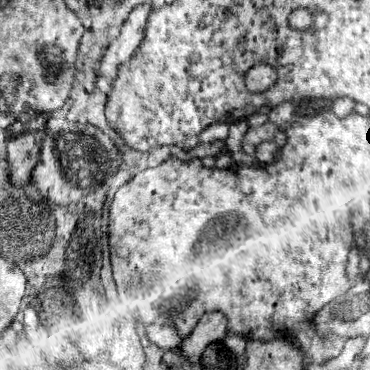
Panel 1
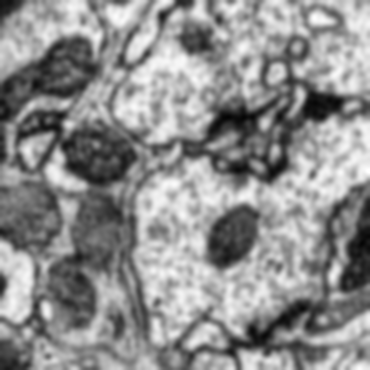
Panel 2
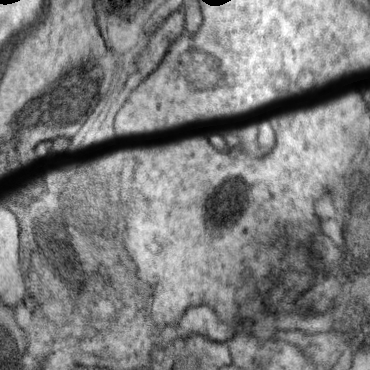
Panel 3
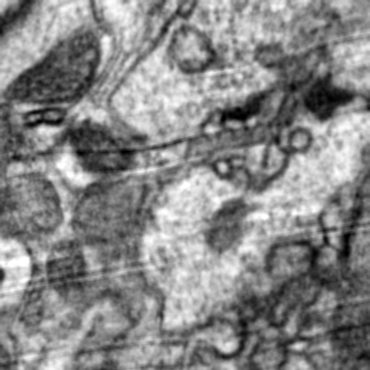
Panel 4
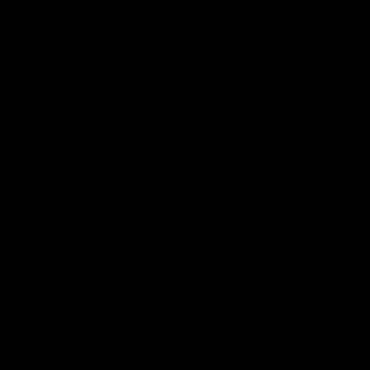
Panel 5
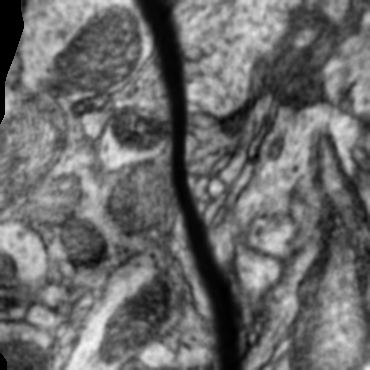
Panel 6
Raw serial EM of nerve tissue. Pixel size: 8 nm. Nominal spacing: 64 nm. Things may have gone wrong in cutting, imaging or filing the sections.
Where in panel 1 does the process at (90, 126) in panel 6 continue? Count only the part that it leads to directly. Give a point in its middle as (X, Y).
(23, 152)

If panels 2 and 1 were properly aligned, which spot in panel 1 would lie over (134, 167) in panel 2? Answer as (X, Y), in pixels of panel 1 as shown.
(126, 168)

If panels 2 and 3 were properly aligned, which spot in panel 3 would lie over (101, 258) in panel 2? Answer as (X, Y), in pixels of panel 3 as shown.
(89, 233)

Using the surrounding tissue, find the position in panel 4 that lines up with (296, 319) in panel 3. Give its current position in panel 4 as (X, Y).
(301, 329)

